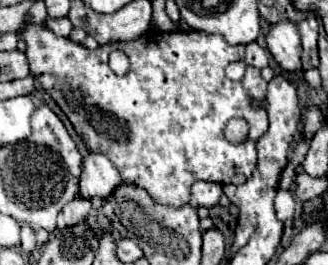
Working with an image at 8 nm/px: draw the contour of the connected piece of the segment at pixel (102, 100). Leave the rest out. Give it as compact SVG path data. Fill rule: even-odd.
M23 21L19 31L19 37L27 43L25 55L31 73L69 117L87 149L107 155L125 183L135 183L145 189L161 205L183 207L189 203L191 185L199 179L221 185L239 185L251 177L257 165L257 139L267 131L265 107L253 107L251 101L265 101L267 81L261 77L261 71L251 65L239 81L231 81L225 75L229 63L245 59L245 47L233 47L221 35L203 31L147 31L147 35L141 35L131 43L109 43L89 51L79 43L53 35L47 23ZM113 51L123 51L131 61L131 69L125 77L117 77L109 67L109 53ZM233 117L247 119L249 135L243 143L231 143L225 137L225 125Z

